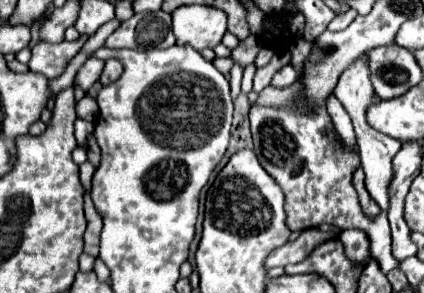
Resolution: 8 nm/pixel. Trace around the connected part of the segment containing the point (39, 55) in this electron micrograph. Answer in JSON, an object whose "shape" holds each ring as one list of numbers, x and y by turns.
{"shape":[[80,36,78,42,66,42,66,40,60,44,38,42,32,48,32,60,28,66,32,72,40,72,50,80,54,80,66,70,66,64,80,52,84,42,86,42,84,36]]}

